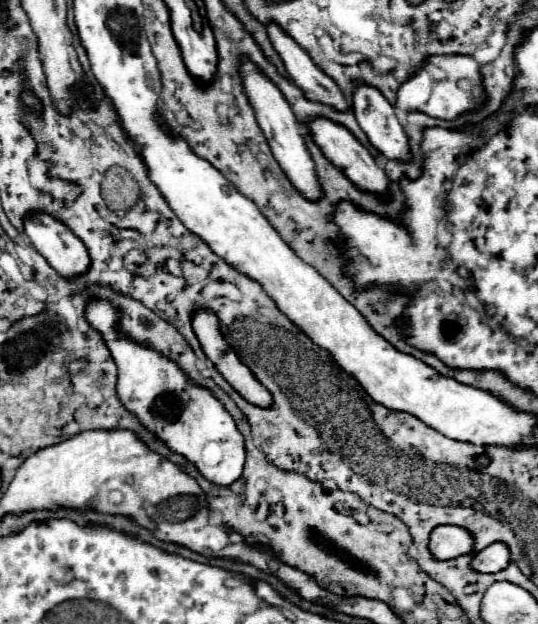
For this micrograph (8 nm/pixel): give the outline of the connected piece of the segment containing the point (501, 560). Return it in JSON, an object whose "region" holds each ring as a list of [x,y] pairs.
{"region":[[[496,541],[492,545],[488,545],[486,549],[482,549],[474,561],[472,561],[472,569],[480,571],[480,573],[498,573],[502,569],[506,569],[510,563],[510,549],[506,543]]]}

